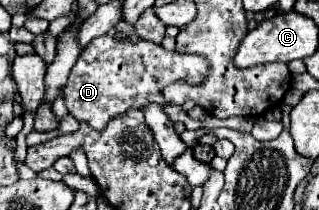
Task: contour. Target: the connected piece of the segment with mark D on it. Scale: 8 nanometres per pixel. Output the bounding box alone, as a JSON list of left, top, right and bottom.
[63,22,254,133]

